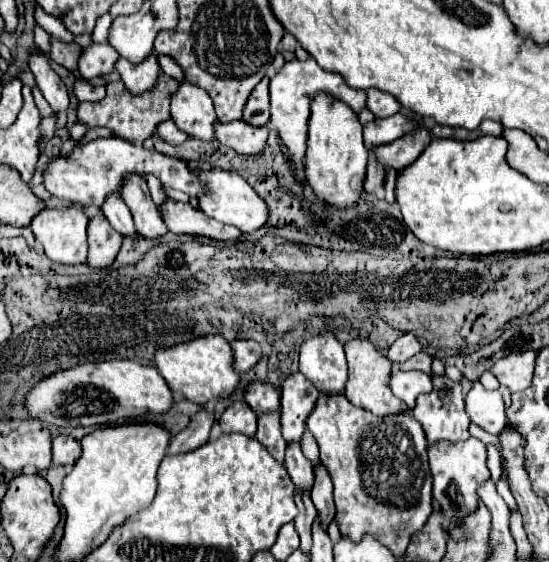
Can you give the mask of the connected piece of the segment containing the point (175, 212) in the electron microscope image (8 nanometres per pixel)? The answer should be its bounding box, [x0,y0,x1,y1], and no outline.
[160,199,242,241]

